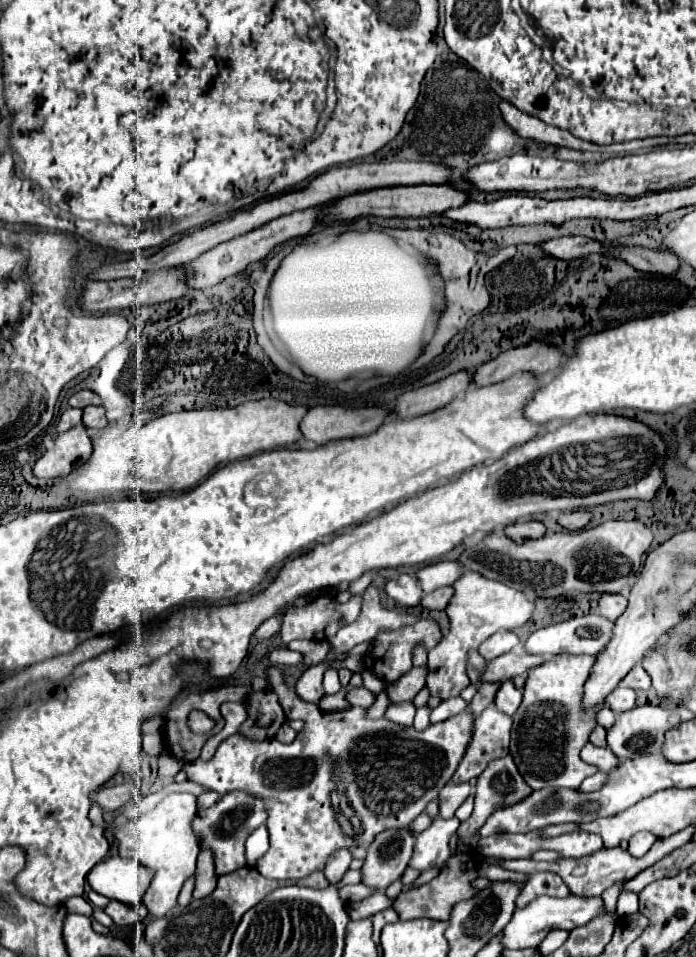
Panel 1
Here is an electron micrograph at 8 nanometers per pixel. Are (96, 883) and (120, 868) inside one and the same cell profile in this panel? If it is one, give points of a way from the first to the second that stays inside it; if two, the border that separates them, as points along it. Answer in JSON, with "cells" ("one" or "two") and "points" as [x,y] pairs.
{"cells":"one","points":[[110,874]]}

